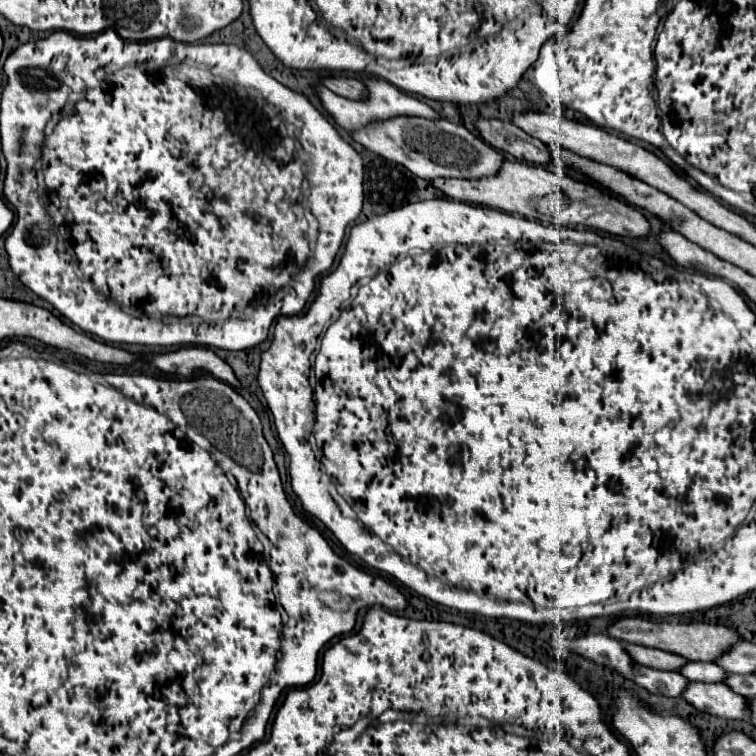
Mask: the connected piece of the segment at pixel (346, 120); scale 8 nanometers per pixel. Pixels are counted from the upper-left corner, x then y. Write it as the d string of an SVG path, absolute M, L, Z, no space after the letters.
M365 76L363 78L363 84L367 86L367 98L363 100L349 100L349 98L341 98L337 94L333 94L331 90L327 90L325 86L317 86L315 88L315 94L317 98L321 100L321 106L323 110L345 130L357 130L357 128L363 128L365 124L373 122L373 120L385 120L385 118L393 118L393 116L423 116L423 118L439 118L437 112L433 108L429 108L425 102L417 100L415 96L407 94L407 92L401 92L399 88L395 88L393 84L387 84L383 78L377 78L377 76Z

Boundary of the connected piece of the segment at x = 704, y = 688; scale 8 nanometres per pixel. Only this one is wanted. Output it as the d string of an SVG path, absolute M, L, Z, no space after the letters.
M689 682L687 690L681 694L691 706L701 712L729 718L729 720L745 720L747 700L739 694L733 694L725 684L705 684L705 682Z

